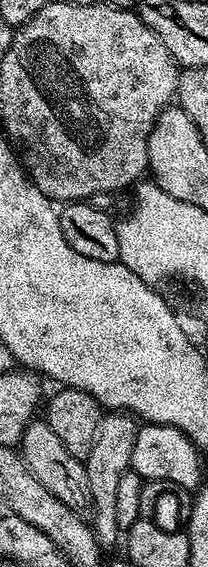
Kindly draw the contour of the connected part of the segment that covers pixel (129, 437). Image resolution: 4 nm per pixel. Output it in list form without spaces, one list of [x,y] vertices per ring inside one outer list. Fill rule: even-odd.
[[[109,410],[101,414],[98,421],[98,433],[94,433],[94,445],[90,445],[90,453],[84,464],[90,481],[90,512],[92,511],[90,526],[101,548],[104,549],[114,546],[116,538],[119,535],[121,538],[122,535],[118,516],[114,514],[114,504],[118,490],[118,477],[132,466],[137,430],[137,420],[123,411]]]

